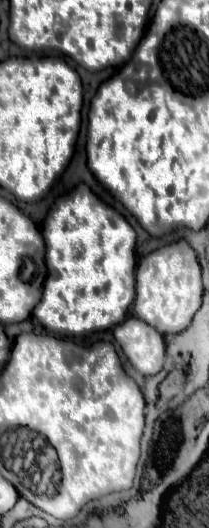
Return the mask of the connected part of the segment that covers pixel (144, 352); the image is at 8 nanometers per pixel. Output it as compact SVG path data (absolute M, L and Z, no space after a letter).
M131 315L121 325L115 325L113 335L141 375L155 375L161 371L165 359L165 339L157 333L157 329L149 329L145 321L137 321L137 317Z

